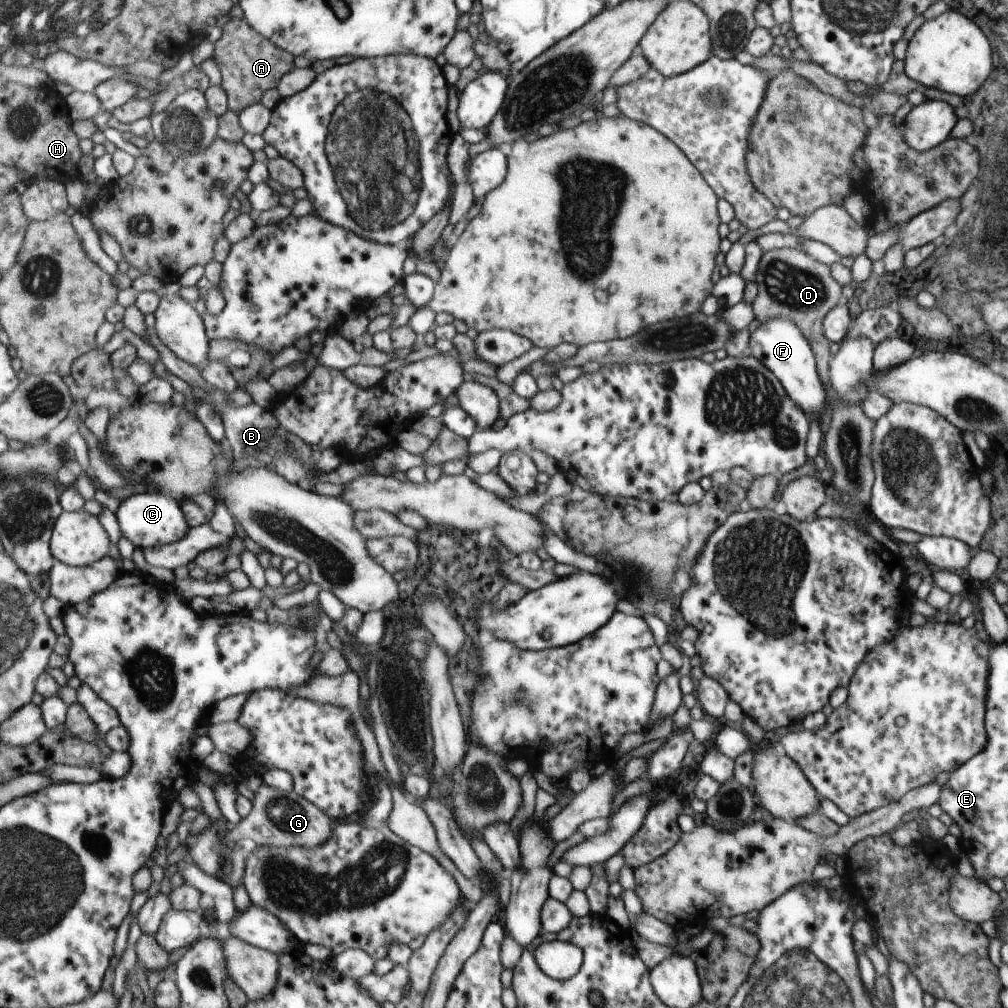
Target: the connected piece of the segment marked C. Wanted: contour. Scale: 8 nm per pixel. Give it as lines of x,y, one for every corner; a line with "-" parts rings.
155,491
131,495
122,500
116,515
124,537
141,550
179,542
190,530
182,503

